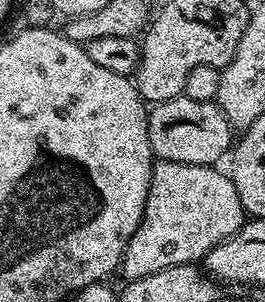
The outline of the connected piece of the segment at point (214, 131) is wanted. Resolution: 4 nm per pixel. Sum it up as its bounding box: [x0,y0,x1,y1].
[148,95,235,166]

